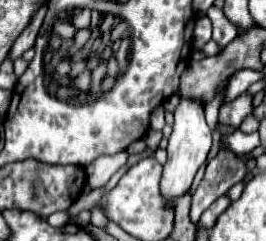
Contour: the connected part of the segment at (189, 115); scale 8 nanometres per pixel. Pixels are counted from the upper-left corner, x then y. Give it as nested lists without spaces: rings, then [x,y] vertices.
[[[181,96],[175,108],[175,124],[173,124],[173,132],[169,136],[169,146],[167,146],[169,160],[163,166],[163,178],[161,178],[163,194],[173,200],[185,194],[191,188],[195,172],[207,160],[209,150],[211,150],[211,130],[205,122],[205,104],[201,100]]]

